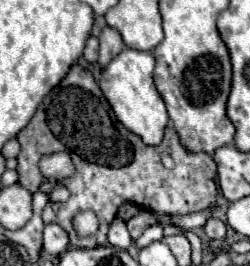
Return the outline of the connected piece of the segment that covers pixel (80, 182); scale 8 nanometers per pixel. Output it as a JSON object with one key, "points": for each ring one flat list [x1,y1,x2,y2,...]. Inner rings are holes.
{"points":[[74,64,68,76,42,100,30,124,18,134,18,142,22,146,16,168,20,174,18,184,30,192,36,192,42,182,42,174,38,170,40,156,54,150,66,150,72,156,76,174,64,180,66,188,70,190,70,200,54,204,54,212,56,224,60,224,70,234,70,246,74,248,106,246,108,226,122,202,134,202,140,208,160,214,192,214,216,204,218,186,212,180,216,176,216,164,212,156,204,152,188,152,180,144,180,138,172,126,166,130,164,142,160,146,142,144,138,136,128,132,116,120,90,70,84,70,78,64],[84,128,88,128,88,132],[164,154,172,158,172,168,164,166],[86,158,90,158,90,162],[80,210,96,212,100,220,100,230,96,236,76,236,72,228,72,216]]}

